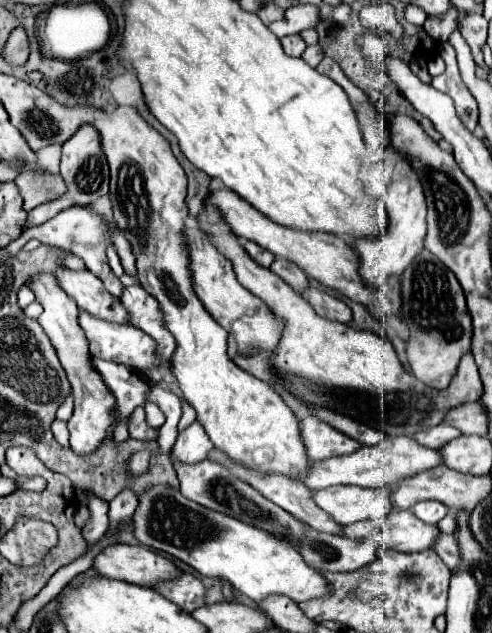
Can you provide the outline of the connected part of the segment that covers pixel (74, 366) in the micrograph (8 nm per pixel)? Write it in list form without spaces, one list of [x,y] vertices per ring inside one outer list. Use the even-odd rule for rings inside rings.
[[[52,274],[34,276],[32,292],[36,294],[40,304],[44,306],[44,312],[40,314],[38,322],[44,328],[44,332],[48,334],[52,346],[56,348],[56,354],[62,362],[62,368],[66,370],[68,380],[72,384],[74,414],[68,420],[70,448],[80,456],[94,454],[100,448],[100,444],[108,438],[108,430],[114,424],[114,420],[118,418],[118,406],[114,404],[114,394],[106,388],[106,384],[102,384],[102,376],[98,376],[94,372],[94,368],[90,368],[92,354],[90,354],[90,348],[88,348],[86,338],[82,334],[82,328],[78,324],[80,310],[74,304],[74,300],[70,300],[70,296],[66,296],[66,292],[62,292],[58,288]]]

